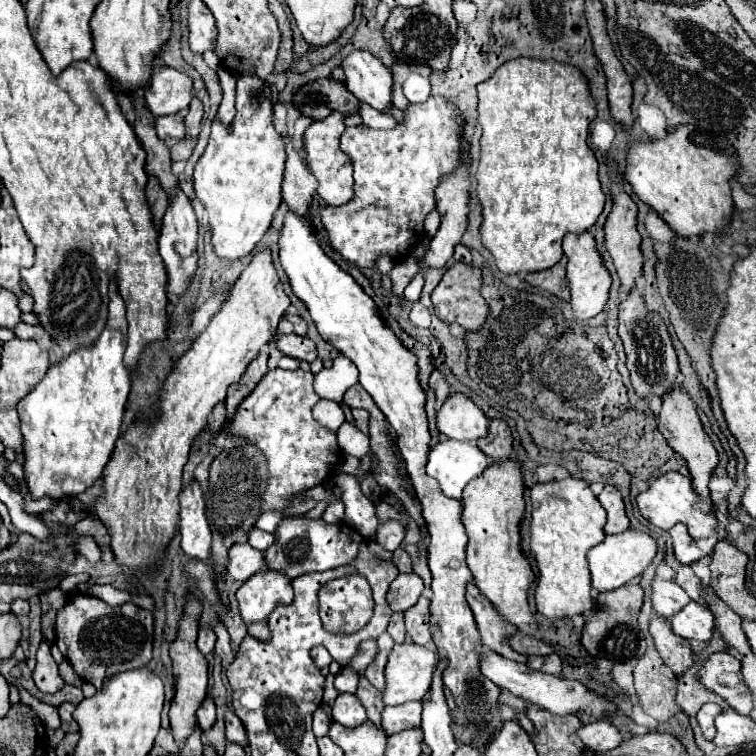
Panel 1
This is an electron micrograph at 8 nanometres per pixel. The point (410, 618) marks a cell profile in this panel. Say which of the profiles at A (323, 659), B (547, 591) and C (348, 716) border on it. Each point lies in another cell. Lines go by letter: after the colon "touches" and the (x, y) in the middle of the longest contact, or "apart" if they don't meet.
A: apart
B: apart
C: apart

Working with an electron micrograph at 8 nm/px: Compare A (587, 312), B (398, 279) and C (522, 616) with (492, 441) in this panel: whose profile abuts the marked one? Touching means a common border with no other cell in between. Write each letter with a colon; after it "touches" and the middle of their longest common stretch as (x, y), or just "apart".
A: apart
B: apart
C: touches (502, 460)

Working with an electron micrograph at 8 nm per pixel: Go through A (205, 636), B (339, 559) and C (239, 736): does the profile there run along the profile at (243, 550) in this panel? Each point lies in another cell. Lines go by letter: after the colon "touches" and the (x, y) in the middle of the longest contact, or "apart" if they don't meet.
A: apart
B: touches (264, 560)
C: apart

